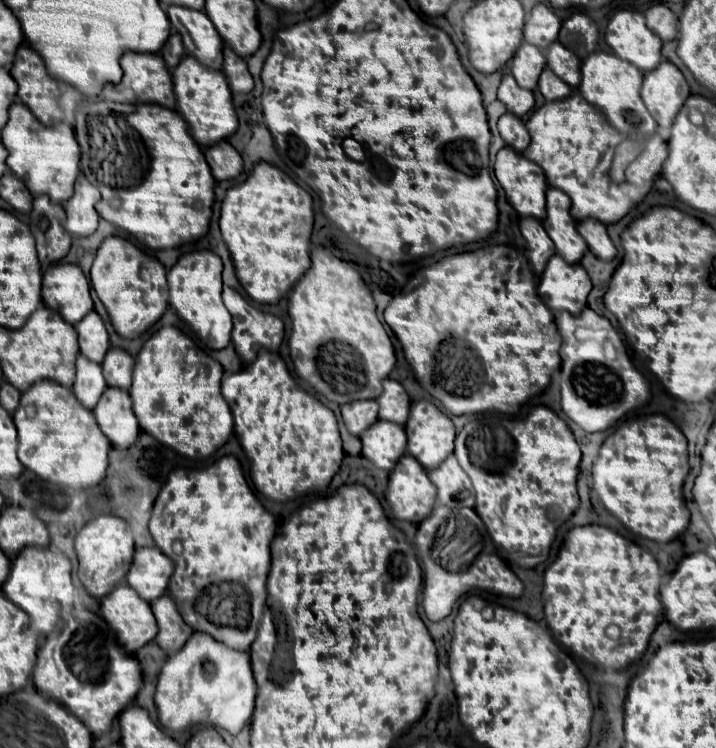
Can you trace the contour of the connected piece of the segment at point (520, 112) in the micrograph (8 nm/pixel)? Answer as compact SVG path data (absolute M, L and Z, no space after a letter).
M504 74L500 88L498 88L498 100L506 104L508 112L514 112L516 116L524 116L532 110L534 106L534 94L512 78L512 74Z

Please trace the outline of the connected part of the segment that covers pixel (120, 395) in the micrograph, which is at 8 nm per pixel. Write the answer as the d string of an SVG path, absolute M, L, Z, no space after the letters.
M108 386L94 408L100 430L116 448L130 448L140 432L128 390Z

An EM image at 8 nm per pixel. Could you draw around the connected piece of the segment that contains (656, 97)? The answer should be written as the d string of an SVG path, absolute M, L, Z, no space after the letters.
M664 58L656 70L644 74L642 100L652 118L658 122L660 132L670 130L676 114L680 112L688 96L688 82L670 60Z

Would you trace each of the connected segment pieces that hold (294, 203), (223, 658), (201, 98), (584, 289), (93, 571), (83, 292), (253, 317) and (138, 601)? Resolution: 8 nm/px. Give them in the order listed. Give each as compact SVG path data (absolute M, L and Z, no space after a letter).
M258 162L240 186L226 190L220 208L220 232L232 254L236 276L252 300L278 302L308 270L312 224L312 196L268 162Z
M194 632L188 638L188 642L162 666L154 694L158 718L162 726L168 730L184 730L194 724L214 724L224 730L242 730L252 716L254 698L256 698L256 682L252 678L248 652L232 650L204 632Z
M186 54L180 64L172 70L174 80L174 94L178 100L178 112L186 120L192 138L200 146L212 146L220 140L230 138L238 128L238 116L232 102L232 92L228 90L228 82L224 78L224 72L220 70L208 70L206 66L200 66L196 58Z
M558 254L548 260L538 286L538 294L552 312L568 310L570 314L580 314L586 308L590 290L592 282L584 266L568 264Z
M104 514L104 516L90 520L76 536L76 554L80 562L78 574L80 574L80 582L84 584L84 588L96 598L106 596L112 590L114 582L126 576L128 566L132 564L134 538L132 538L132 530L128 522L112 514Z
M54 264L42 276L42 300L68 324L80 322L92 310L90 284L78 264Z
M224 286L222 300L232 314L232 344L242 360L252 362L260 348L278 350L284 338L284 324L278 316L264 314L262 310L254 308L230 286Z
M116 586L112 594L102 598L102 616L116 630L120 644L128 652L140 650L158 630L150 604L130 586Z

